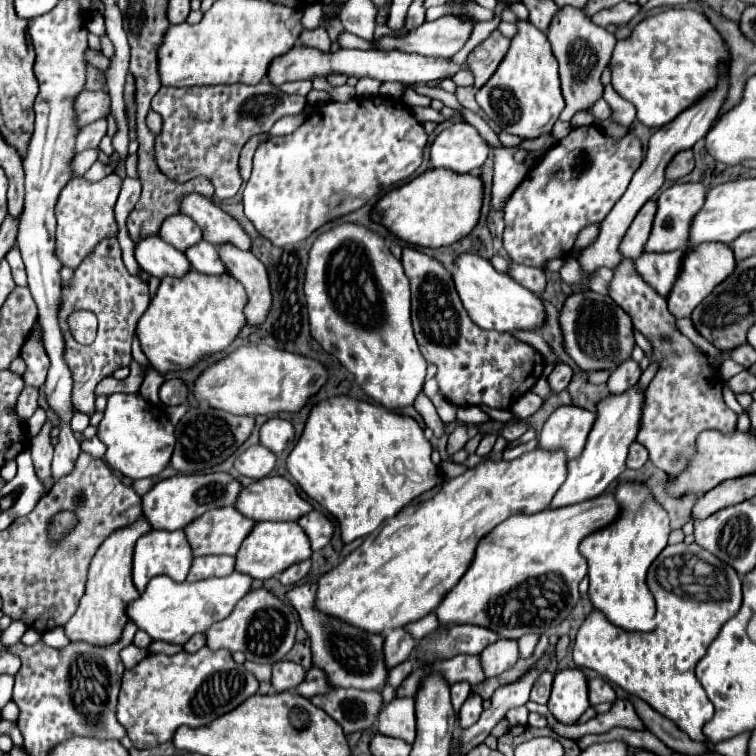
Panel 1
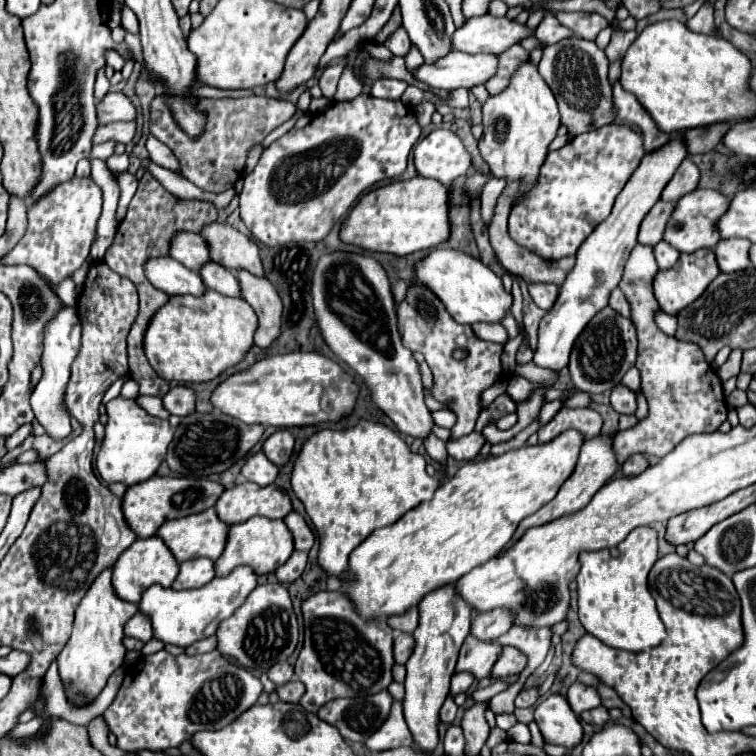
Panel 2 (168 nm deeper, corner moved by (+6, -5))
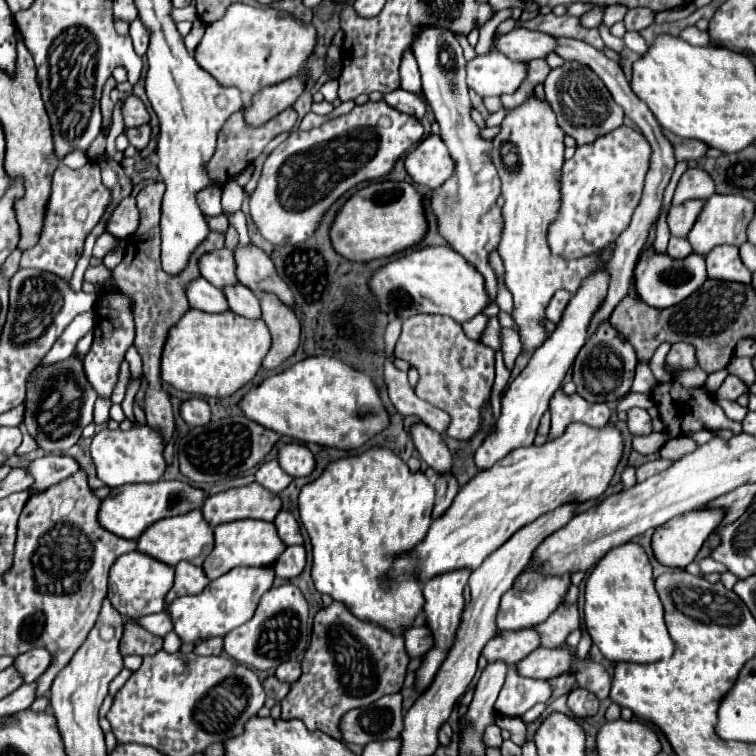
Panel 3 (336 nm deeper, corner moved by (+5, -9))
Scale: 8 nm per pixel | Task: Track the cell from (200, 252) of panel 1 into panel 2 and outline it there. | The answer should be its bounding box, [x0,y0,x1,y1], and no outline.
[199,263,241,297]

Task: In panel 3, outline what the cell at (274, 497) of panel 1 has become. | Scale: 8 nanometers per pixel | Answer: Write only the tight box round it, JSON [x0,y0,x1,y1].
[202,483,282,527]

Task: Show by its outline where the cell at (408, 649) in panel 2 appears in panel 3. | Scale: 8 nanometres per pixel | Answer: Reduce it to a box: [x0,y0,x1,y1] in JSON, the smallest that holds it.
[404,627,432,657]

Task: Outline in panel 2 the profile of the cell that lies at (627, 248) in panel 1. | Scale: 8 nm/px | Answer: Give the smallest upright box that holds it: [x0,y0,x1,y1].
[639,201,675,245]

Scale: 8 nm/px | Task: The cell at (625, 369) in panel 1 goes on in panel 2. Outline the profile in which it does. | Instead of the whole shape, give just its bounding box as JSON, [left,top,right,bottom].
[611,385,637,415]

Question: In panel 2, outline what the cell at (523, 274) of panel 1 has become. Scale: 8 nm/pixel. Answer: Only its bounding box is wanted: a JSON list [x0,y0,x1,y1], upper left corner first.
[529,283,559,311]

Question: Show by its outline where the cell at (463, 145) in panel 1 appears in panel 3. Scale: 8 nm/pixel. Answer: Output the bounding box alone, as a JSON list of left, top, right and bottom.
[406,135,456,189]

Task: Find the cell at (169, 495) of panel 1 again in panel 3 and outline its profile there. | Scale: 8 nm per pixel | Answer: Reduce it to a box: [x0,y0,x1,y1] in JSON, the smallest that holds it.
[98,481,206,539]

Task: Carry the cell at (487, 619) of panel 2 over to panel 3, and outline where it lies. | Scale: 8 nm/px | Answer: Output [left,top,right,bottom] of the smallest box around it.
[496,573,570,631]

